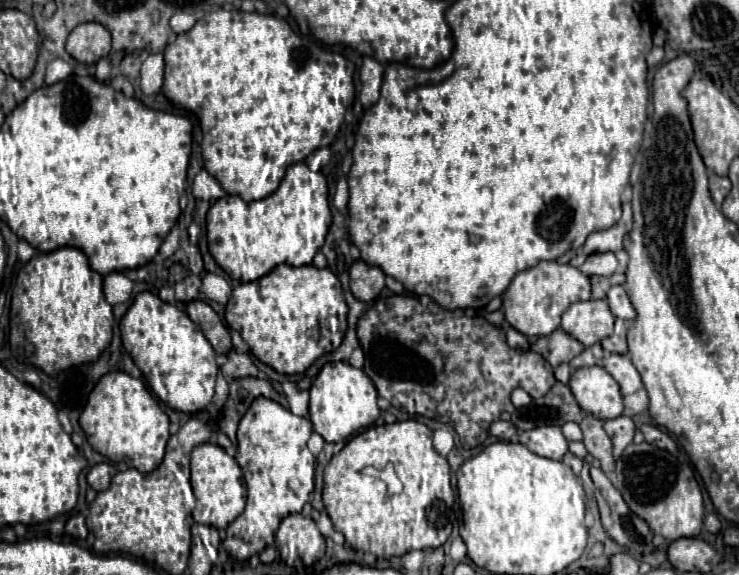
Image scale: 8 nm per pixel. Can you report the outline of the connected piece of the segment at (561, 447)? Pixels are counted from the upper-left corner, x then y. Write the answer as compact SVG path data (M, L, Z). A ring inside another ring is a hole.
M552 426L520 432L520 442L534 454L550 460L562 460L564 454L568 452L568 440L564 438L562 430Z

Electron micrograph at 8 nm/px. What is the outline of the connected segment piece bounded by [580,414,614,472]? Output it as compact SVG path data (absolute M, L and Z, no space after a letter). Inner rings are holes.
M586 414L586 418L580 422L580 428L584 432L584 446L586 450L600 460L602 470L608 472L614 468L614 460L612 460L612 440L604 430L604 422L592 414Z

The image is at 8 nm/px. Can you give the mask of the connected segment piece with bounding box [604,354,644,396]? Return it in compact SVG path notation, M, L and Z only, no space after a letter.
M620 354L604 356L604 368L618 382L624 396L644 388L642 380L640 380L640 374L638 374L638 370L634 368L634 364L628 356L620 356Z

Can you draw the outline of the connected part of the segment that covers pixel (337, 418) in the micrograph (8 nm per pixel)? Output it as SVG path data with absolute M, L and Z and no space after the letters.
M328 362L320 374L316 376L316 380L312 382L310 386L310 422L312 422L312 428L314 432L318 432L326 442L344 442L348 440L356 430L360 428L366 428L370 424L376 422L376 418L380 416L380 410L378 410L378 394L376 394L376 388L372 384L372 380L368 380L368 376L350 366L348 362Z

